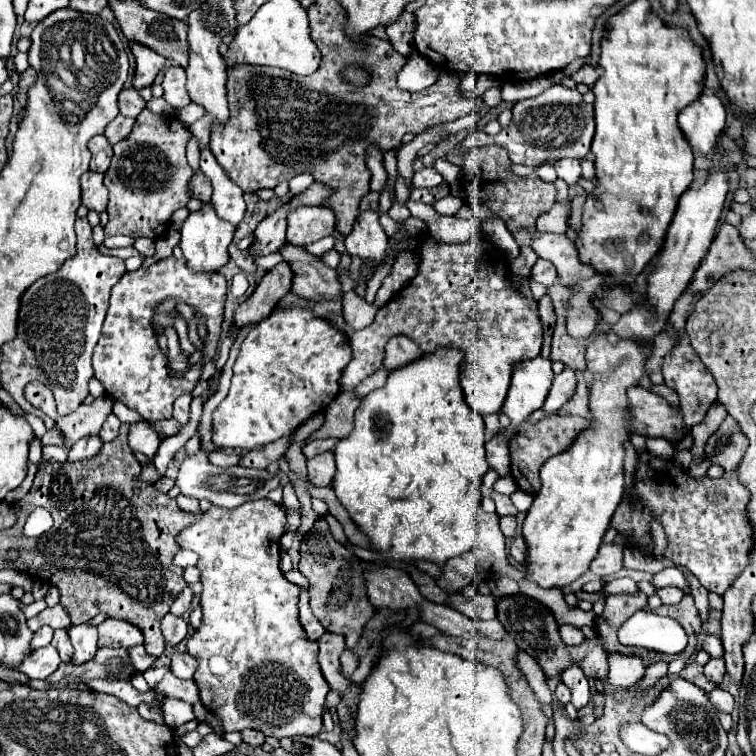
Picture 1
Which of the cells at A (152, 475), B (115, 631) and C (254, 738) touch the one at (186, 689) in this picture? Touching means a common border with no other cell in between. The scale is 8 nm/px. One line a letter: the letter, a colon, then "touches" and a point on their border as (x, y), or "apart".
A: apart
B: apart
C: apart

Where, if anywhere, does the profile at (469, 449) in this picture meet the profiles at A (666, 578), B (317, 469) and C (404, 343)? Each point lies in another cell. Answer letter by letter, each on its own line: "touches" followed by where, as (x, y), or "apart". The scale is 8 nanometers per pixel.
A: apart
B: touches (335, 468)
C: touches (407, 365)

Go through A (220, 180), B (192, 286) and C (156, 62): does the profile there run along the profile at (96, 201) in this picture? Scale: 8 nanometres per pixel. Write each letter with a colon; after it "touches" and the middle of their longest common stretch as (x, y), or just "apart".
A: apart
B: apart
C: apart

